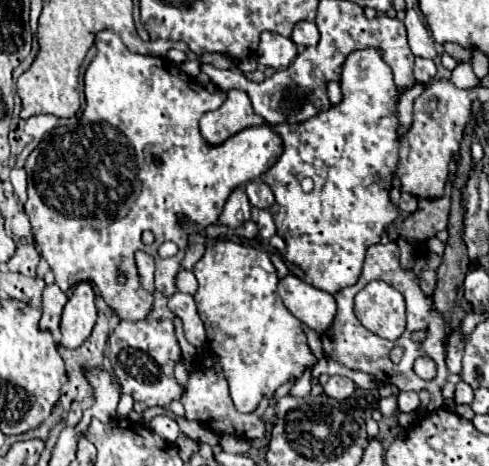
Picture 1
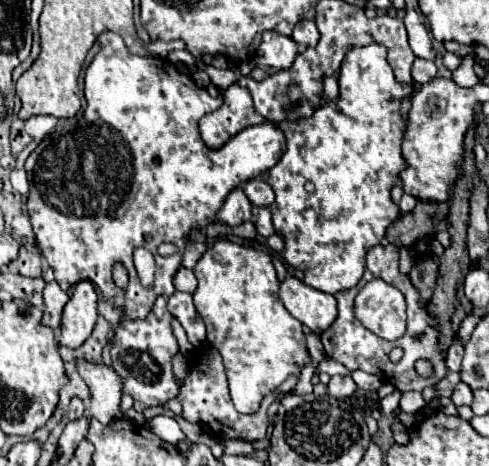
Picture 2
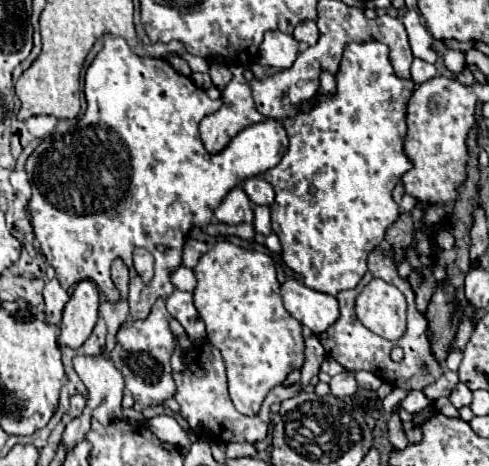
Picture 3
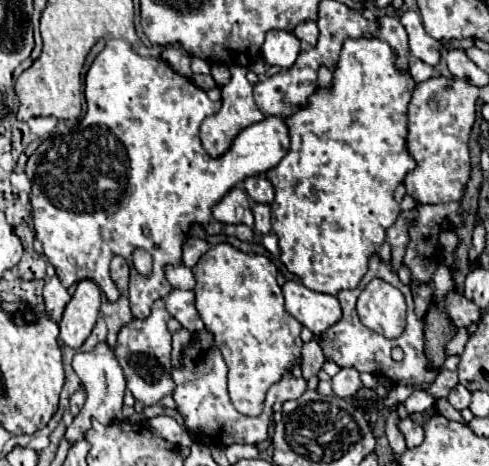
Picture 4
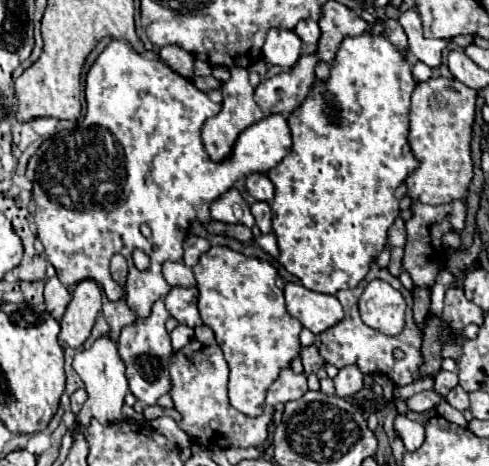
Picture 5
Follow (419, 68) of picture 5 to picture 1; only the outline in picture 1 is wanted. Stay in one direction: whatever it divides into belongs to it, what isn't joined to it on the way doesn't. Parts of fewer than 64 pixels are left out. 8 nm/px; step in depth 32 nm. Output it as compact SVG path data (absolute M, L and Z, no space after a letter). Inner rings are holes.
M416 58L414 78L418 82L432 82L436 78L436 64L432 60L428 60L428 58Z

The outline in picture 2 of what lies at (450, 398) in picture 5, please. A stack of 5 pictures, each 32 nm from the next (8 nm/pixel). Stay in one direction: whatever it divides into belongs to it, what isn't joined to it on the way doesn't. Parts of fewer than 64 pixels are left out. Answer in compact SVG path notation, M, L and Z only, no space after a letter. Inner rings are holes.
M458 382L458 386L452 392L452 402L454 402L454 406L464 406L464 404L470 406L472 404L472 390L464 382Z

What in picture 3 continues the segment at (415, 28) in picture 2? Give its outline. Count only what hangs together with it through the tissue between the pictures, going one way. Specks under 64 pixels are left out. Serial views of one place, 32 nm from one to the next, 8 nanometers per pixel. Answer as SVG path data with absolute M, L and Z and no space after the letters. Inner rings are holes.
M408 10L402 18L404 26L406 26L406 32L408 32L408 38L410 38L410 48L412 48L412 54L424 62L430 62L430 64L436 64L438 60L438 52L434 50L434 38L428 34L428 30L424 28L424 22L420 18L418 12L414 10Z

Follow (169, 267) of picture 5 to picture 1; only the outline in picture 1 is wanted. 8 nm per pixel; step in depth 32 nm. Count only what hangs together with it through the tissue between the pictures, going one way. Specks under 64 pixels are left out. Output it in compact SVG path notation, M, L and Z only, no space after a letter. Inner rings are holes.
M180 270L178 276L176 276L176 288L180 292L188 292L188 294L194 294L196 288L198 288L198 282L196 282L196 276L190 272L190 270Z

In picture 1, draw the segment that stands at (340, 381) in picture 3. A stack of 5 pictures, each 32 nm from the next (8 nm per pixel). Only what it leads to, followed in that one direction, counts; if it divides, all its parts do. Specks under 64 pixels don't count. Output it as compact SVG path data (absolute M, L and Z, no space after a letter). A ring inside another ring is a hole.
M330 376L330 380L324 384L324 392L336 400L348 398L354 390L356 390L356 384L344 376Z

